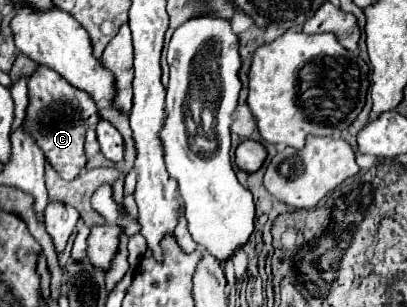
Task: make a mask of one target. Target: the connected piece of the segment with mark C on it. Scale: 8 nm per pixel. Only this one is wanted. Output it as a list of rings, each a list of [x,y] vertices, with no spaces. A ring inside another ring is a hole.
[[[40,67],[32,77],[28,77],[28,99],[30,105],[26,129],[32,131],[36,143],[42,147],[46,159],[52,163],[58,175],[66,181],[76,179],[86,165],[84,155],[86,129],[100,121],[96,103],[92,101],[92,97],[88,97],[88,93],[72,89],[72,85],[68,85],[58,73],[54,73],[48,67]],[[60,109],[64,109],[64,113]]]

